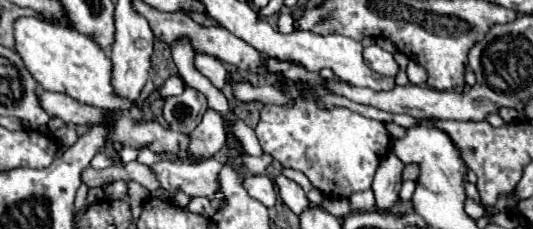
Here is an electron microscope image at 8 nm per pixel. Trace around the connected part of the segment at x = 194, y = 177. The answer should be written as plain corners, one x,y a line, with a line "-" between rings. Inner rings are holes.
206,158
206,160
194,160
188,164
172,164
170,160
158,160
152,164
160,184
166,190
176,190
176,192
186,192
190,198
204,196
208,200
214,200
216,188
216,172
224,168
222,162
216,158

